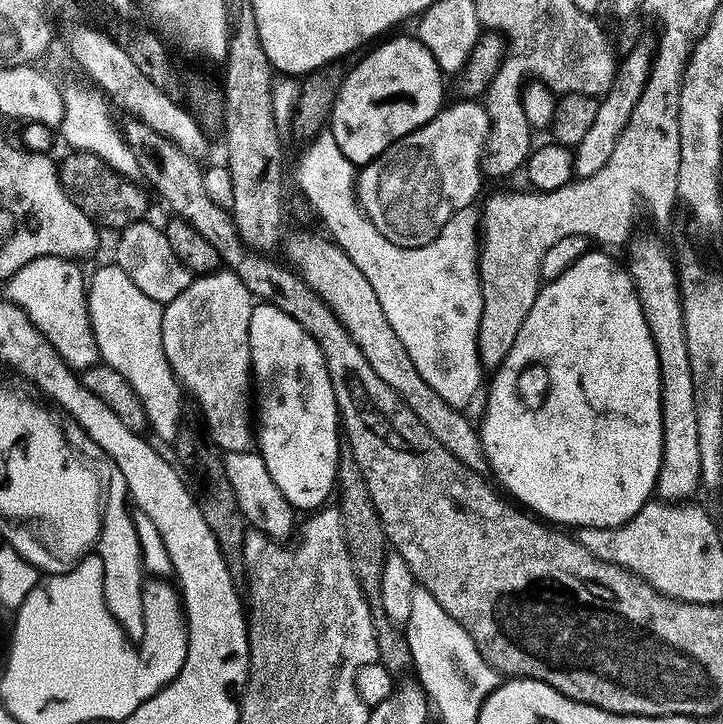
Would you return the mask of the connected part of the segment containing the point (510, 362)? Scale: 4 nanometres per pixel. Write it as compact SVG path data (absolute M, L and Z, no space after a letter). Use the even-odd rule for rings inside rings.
M589 250L584 256L580 256L577 260L564 271L560 277L547 281L537 291L534 298L534 306L530 306L530 314L526 314L526 322L522 322L522 330L518 330L518 338L514 338L514 346L510 346L510 354L506 354L506 358L500 363L500 367L491 373L492 385L488 388L488 405L484 408L484 421L479 421L478 431L480 441L484 447L484 456L488 459L488 465L491 473L496 474L501 484L508 490L507 495L512 497L519 505L522 505L529 513L535 514L539 519L545 522L551 522L556 526L568 526L564 524L573 524L573 529L582 528L617 528L618 525L624 524L630 518L634 518L634 514L638 514L638 510L642 510L642 506L653 499L656 490L656 479L658 478L658 470L662 462L662 390L660 389L660 371L658 370L658 350L654 346L654 338L650 338L650 326L646 326L646 318L642 314L642 306L638 302L638 294L636 287L632 281L632 276L628 273L627 267L622 266L612 256L607 256L607 251Z

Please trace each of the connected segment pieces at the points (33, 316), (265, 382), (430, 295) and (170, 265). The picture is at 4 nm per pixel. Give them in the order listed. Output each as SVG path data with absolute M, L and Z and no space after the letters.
M38 257L22 266L6 281L6 299L30 318L34 326L48 339L50 346L73 370L92 368L101 363L100 351L94 338L94 330L88 313L86 272L75 259L62 257Z
M257 303L250 314L249 346L251 375L254 377L254 392L260 395L260 457L274 478L274 486L292 504L293 509L310 508L316 510L325 503L328 495L333 495L338 484L338 465L342 455L342 432L338 427L336 395L322 358L322 350L290 314L278 310L272 304Z
M322 129L305 146L308 147L303 150L296 166L296 180L305 198L312 203L313 210L320 215L321 222L328 227L327 235L347 254L350 262L354 262L354 266L366 274L370 286L374 286L374 294L378 294L378 302L382 302L382 310L390 326L394 326L394 334L398 334L402 346L406 346L406 354L410 354L418 374L426 378L430 390L446 398L450 406L467 409L467 404L475 398L480 388L480 379L486 376L480 355L476 353L476 335L482 318L477 213L475 216L472 208L453 212L434 242L417 248L399 248L387 240L378 226L374 226L374 222L370 222L370 218L366 218L360 209L360 203L356 201L356 166L342 153L331 129Z
M148 223L132 224L119 233L120 241L116 244L114 263L127 274L130 282L134 282L134 286L138 286L138 290L142 290L142 294L165 306L192 284L194 276L175 256L163 227L155 228Z

